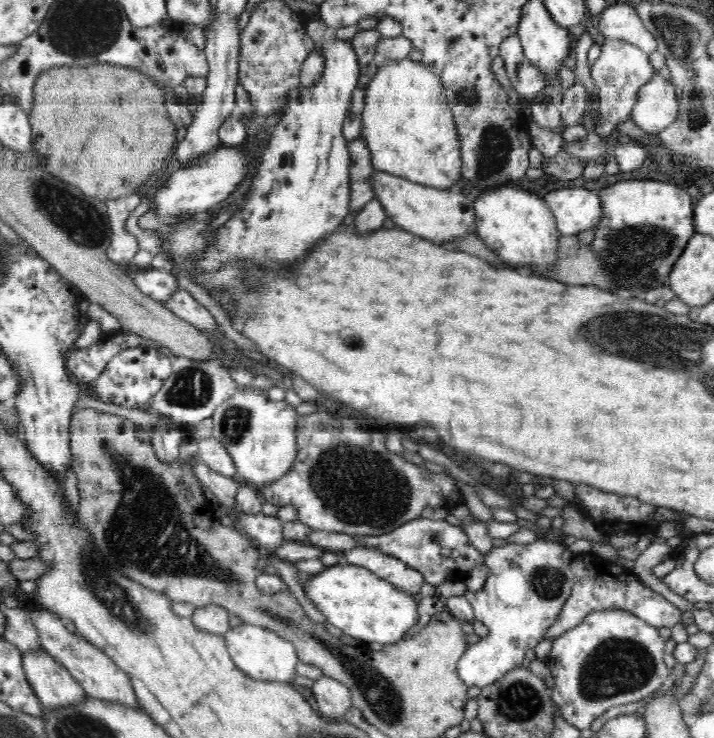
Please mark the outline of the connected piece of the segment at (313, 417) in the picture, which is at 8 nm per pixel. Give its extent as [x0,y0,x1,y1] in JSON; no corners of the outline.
[260,411,466,536]

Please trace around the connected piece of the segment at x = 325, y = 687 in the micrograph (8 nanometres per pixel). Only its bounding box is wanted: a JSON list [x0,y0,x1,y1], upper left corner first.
[312,675,352,720]

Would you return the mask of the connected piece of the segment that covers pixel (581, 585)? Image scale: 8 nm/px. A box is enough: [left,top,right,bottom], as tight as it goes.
[544,552,682,640]

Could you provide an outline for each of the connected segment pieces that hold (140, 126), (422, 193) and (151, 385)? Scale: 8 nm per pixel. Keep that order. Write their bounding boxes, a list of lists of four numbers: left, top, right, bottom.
[[29,63,177,200],[372,171,474,242],[89,346,172,411]]

